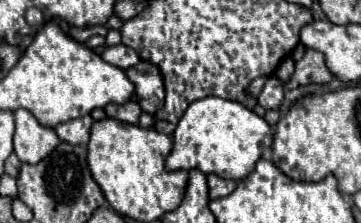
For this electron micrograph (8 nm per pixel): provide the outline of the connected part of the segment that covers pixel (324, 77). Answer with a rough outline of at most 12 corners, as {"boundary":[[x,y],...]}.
{"boundary":[[306,49],[294,75],[284,81],[292,89],[306,83],[330,83],[324,55]]}

